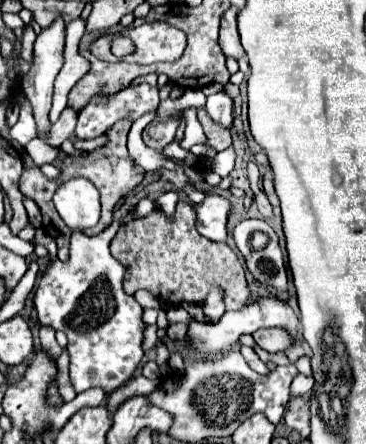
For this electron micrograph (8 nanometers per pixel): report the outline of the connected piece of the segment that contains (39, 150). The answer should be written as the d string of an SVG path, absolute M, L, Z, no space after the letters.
M32 139L24 149L36 165L52 164L52 161L58 157L58 151L61 151L60 148L50 147L42 139Z

